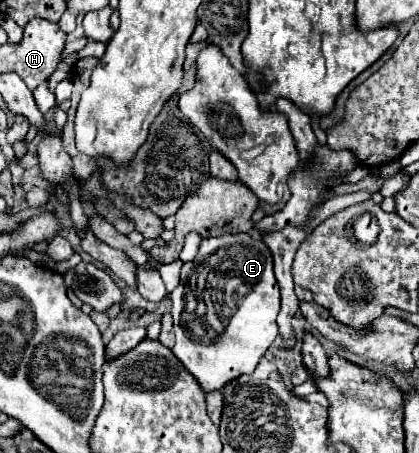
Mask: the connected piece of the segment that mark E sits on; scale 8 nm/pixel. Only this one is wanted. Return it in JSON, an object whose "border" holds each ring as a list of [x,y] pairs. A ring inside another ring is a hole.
{"border":[[[223,235],[215,239],[203,239],[193,261],[181,267],[181,281],[171,293],[173,321],[175,321],[175,357],[195,377],[205,393],[221,391],[227,383],[239,375],[253,373],[259,359],[265,355],[273,339],[277,337],[277,313],[279,313],[279,287],[273,275],[273,257],[269,247],[255,235]]]}

